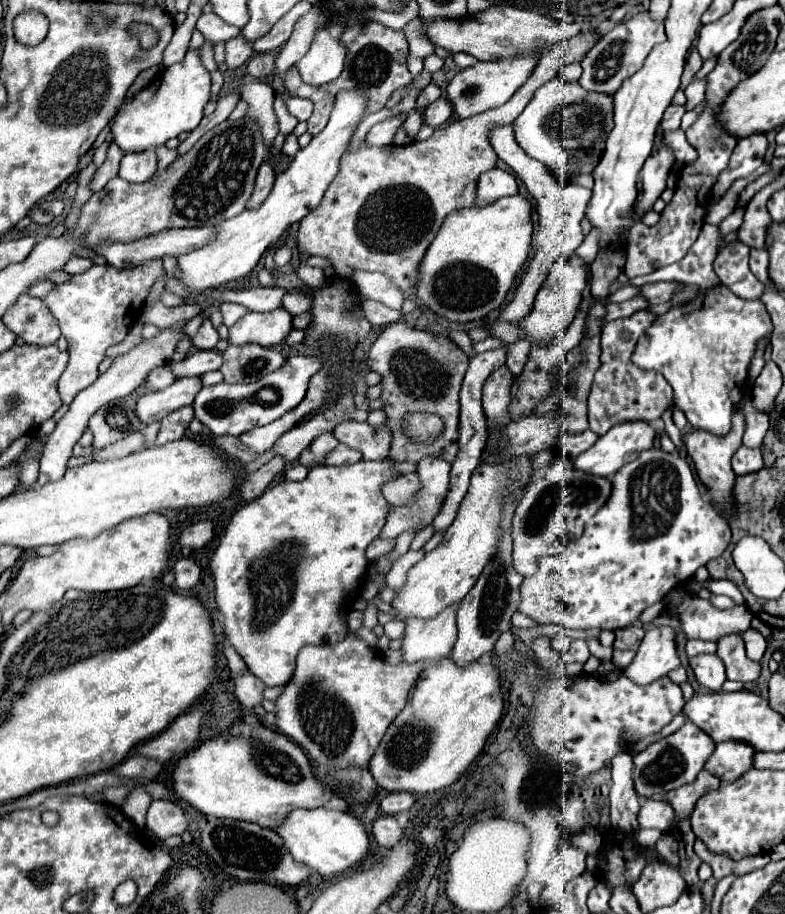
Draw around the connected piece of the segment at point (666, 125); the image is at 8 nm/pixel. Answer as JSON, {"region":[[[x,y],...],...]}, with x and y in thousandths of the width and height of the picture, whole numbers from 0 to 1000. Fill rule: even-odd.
{"region":[[[852,115],[845,124],[845,130],[842,130],[842,141],[845,143],[852,143],[852,141],[865,141],[865,135],[868,135],[868,128],[870,128],[870,121],[873,117],[860,117],[860,115]]]}

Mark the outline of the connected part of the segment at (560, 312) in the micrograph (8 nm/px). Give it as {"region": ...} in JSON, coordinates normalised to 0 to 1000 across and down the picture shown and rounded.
{"region":[[[735,279],[715,281],[702,292],[699,303],[692,307],[692,312],[682,325],[679,340],[661,353],[664,362],[669,364],[669,369],[674,369],[674,373],[679,377],[707,375],[720,367],[720,362],[725,360],[725,356],[730,353],[730,349],[738,340],[738,332],[740,332],[740,323],[748,312],[748,305],[750,305],[750,290]]]}

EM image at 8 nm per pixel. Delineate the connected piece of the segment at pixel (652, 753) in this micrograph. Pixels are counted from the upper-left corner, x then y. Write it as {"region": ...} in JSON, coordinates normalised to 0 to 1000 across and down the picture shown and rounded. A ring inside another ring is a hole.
{"region":[[[875,789],[857,804],[839,809],[837,813],[827,815],[822,822],[817,822],[814,826],[806,828],[809,865],[814,868],[814,872],[829,872],[829,870],[845,870],[852,863],[862,863],[873,857],[883,857],[888,846],[896,841],[903,826],[908,824],[908,819],[911,819],[908,809],[896,798],[890,798],[880,789]]]}

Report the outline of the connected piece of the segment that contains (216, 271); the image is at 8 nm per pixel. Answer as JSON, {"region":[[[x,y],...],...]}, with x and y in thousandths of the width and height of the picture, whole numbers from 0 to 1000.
{"region":[[[432,100],[427,104],[424,124],[417,135],[417,139],[399,150],[399,154],[386,161],[378,172],[371,176],[371,181],[363,185],[363,189],[355,189],[348,202],[345,213],[338,218],[338,222],[327,231],[312,229],[302,237],[284,242],[276,246],[276,257],[264,268],[225,281],[225,294],[228,301],[223,303],[233,314],[238,314],[246,321],[261,318],[261,316],[276,316],[284,310],[292,310],[297,305],[317,301],[325,290],[330,288],[332,279],[348,270],[355,259],[363,255],[363,251],[389,237],[394,229],[401,229],[409,222],[409,216],[414,207],[422,202],[424,194],[432,185],[432,174],[442,165],[445,154],[457,137],[457,132],[468,124],[468,104],[455,100]]]}

